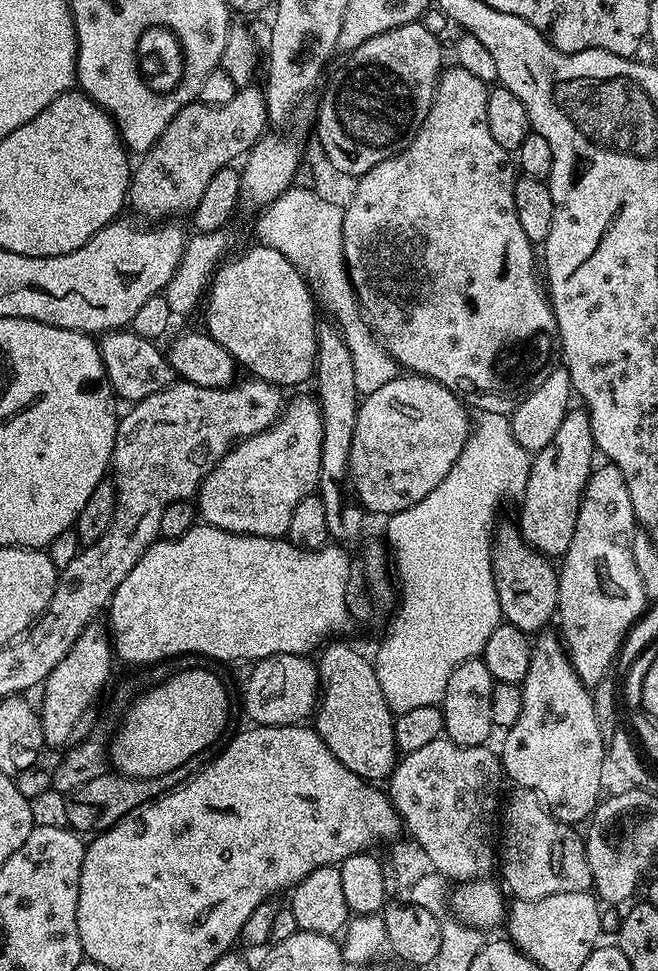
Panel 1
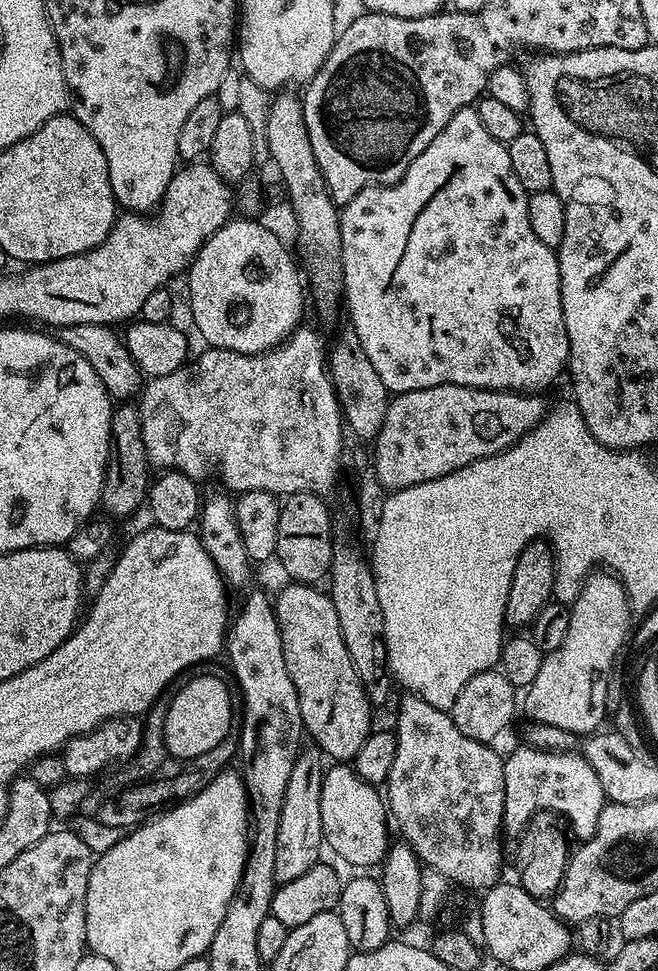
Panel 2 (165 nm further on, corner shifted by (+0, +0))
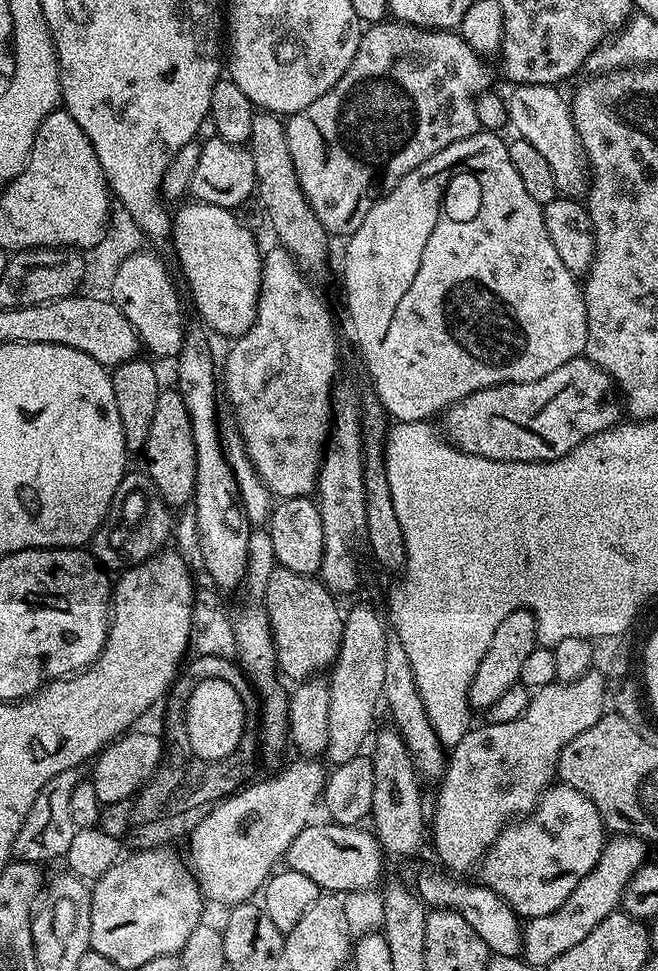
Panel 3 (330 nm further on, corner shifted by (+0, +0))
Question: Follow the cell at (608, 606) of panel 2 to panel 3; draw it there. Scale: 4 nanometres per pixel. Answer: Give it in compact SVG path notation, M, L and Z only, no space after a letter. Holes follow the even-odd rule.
M589 670L582 678L577 680L566 680L555 684L547 684L532 692L530 702L526 706L526 710L514 722L502 722L501 724L481 723L482 726L473 726L468 729L466 738L462 738L462 742L458 742L458 746L454 746L450 750L450 755L446 760L446 767L442 779L439 781L440 793L436 796L436 813L430 816L430 844L436 847L436 852L440 855L439 863L443 865L449 873L460 874L456 872L468 872L477 867L484 855L488 853L488 849L492 847L492 843L498 838L500 831L507 828L517 818L523 818L536 809L536 803L540 800L540 795L557 779L556 763L558 762L558 754L562 754L562 750L566 746L566 742L570 742L578 734L582 734L582 730L590 730L590 726L594 726L606 715L604 708L604 690L606 691L605 673L598 670Z

